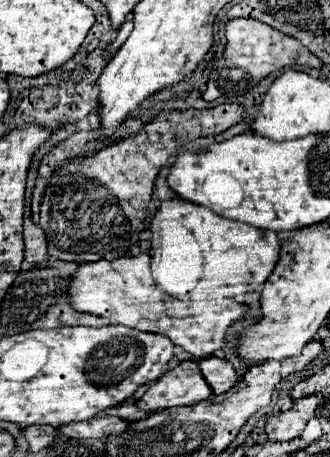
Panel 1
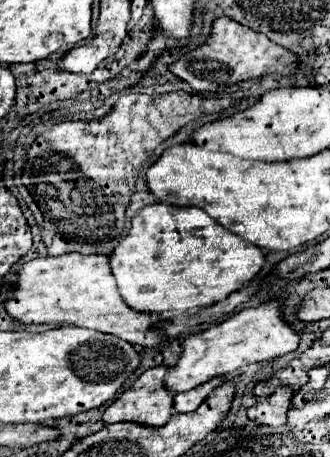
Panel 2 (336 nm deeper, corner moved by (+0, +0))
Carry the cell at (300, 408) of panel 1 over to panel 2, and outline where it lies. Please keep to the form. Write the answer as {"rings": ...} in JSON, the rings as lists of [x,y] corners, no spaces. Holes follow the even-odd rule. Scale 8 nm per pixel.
{"rings":[[[282,386],[272,396],[258,398],[258,404],[248,408],[248,418],[258,424],[284,426],[286,412],[292,406],[292,396],[294,396],[294,390],[290,386]]]}

